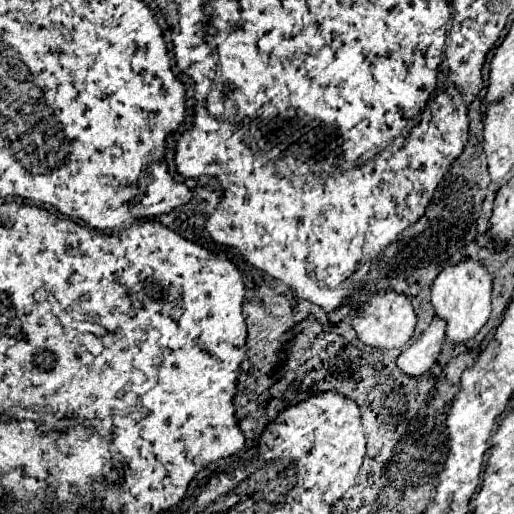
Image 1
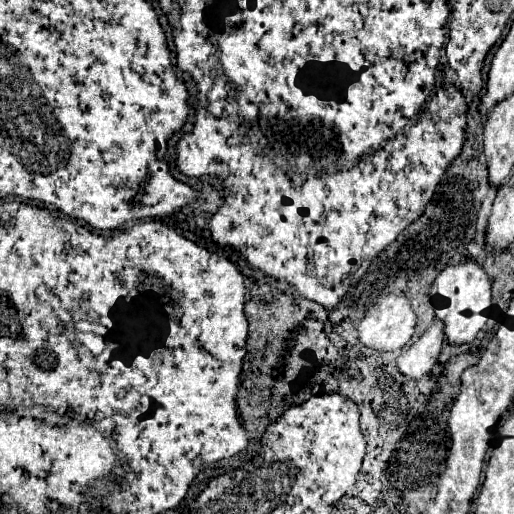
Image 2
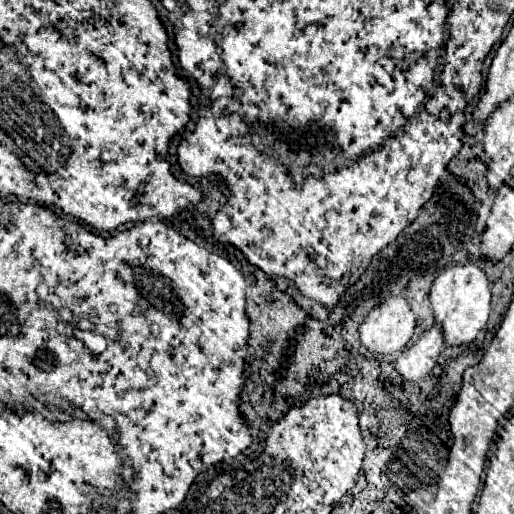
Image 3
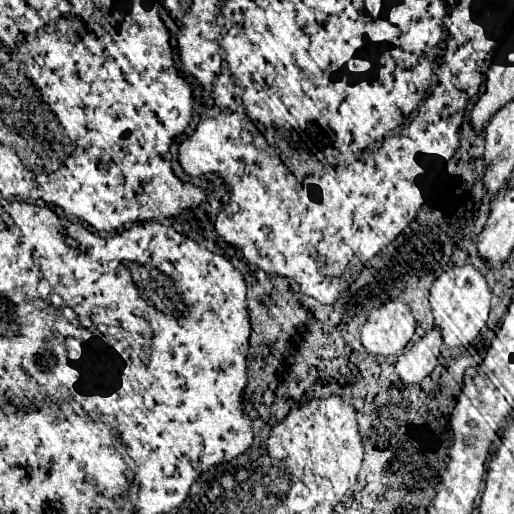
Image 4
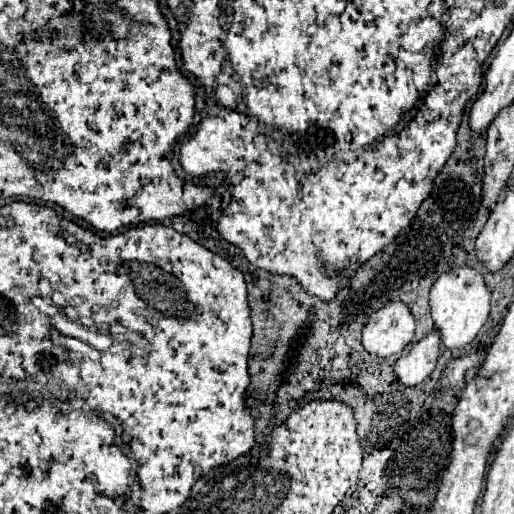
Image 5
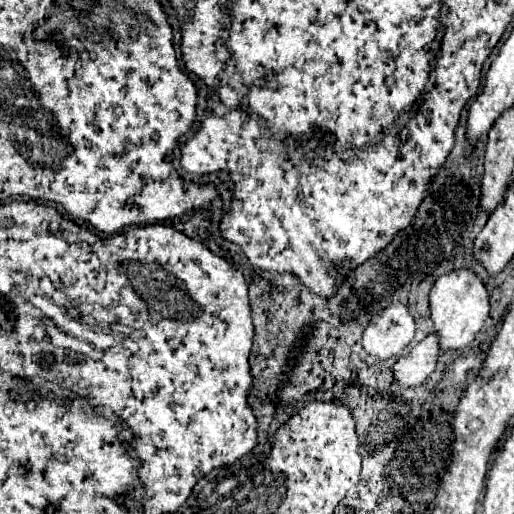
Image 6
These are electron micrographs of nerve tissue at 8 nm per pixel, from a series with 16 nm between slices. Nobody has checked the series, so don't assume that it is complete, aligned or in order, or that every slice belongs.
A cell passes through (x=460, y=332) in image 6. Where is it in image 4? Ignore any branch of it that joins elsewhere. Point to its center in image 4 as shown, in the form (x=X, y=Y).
(x=460, y=300)

